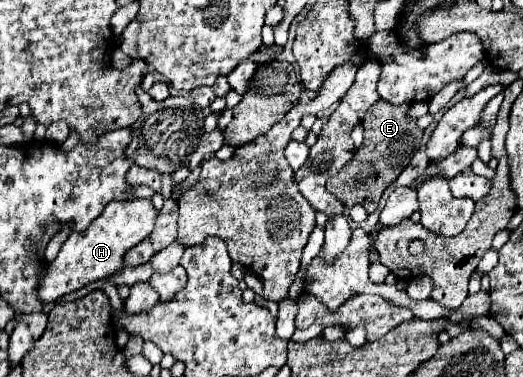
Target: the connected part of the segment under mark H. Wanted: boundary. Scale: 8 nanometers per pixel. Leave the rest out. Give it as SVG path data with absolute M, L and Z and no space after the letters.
M148 199L112 201L100 217L96 217L84 233L68 235L58 257L48 265L46 275L38 283L38 299L42 303L56 303L68 293L74 293L94 281L108 279L124 269L122 259L128 249L144 241L154 229L156 209Z

